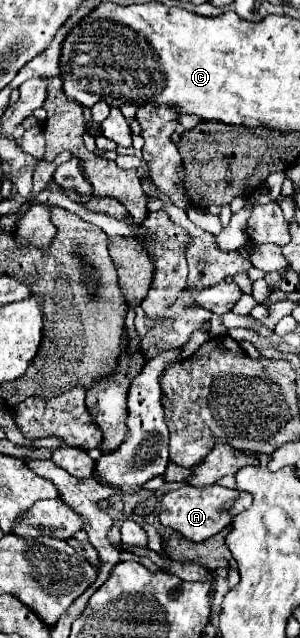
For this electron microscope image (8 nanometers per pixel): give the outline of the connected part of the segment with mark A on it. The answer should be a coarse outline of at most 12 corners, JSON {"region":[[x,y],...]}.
{"region":[[218,484],[170,490],[160,522],[186,540],[202,542],[230,522],[220,512],[250,506],[250,496]]}

